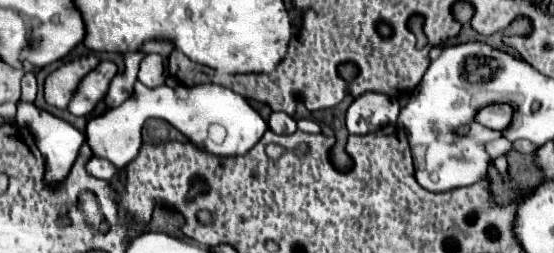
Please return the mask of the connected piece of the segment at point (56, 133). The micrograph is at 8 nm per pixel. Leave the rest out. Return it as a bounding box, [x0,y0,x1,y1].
[16,102,84,182]

